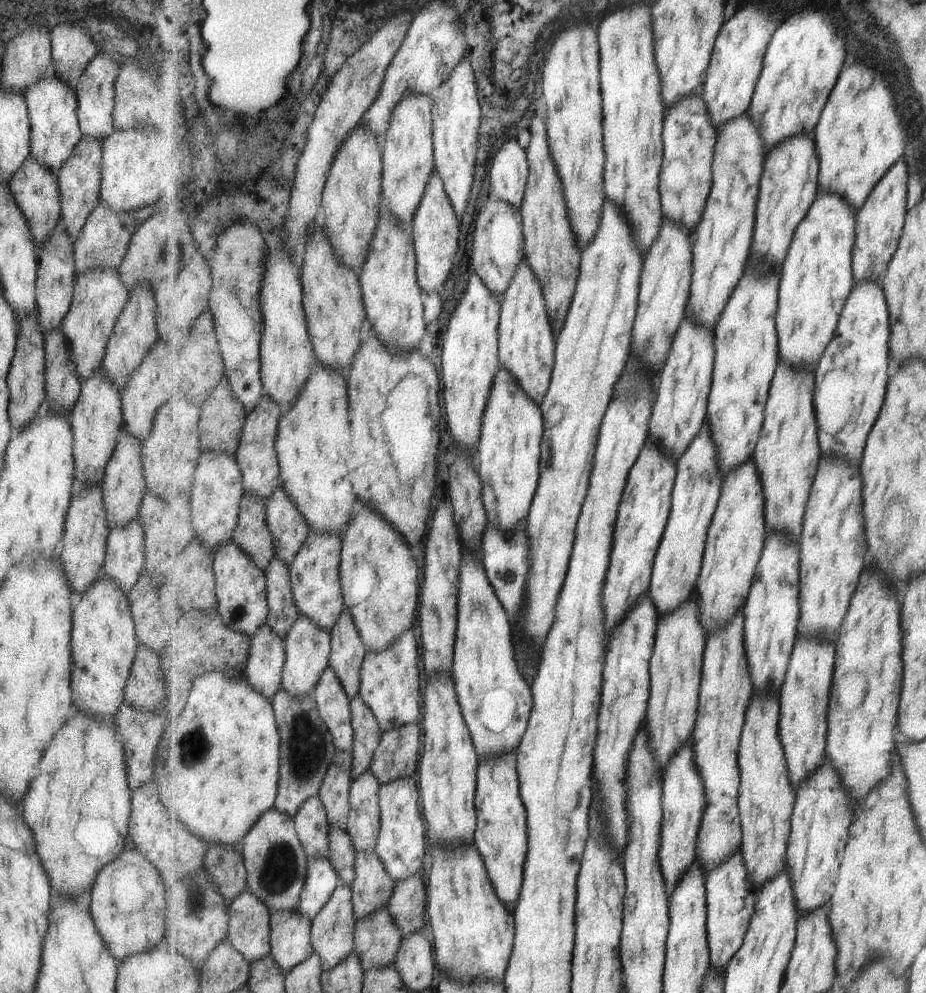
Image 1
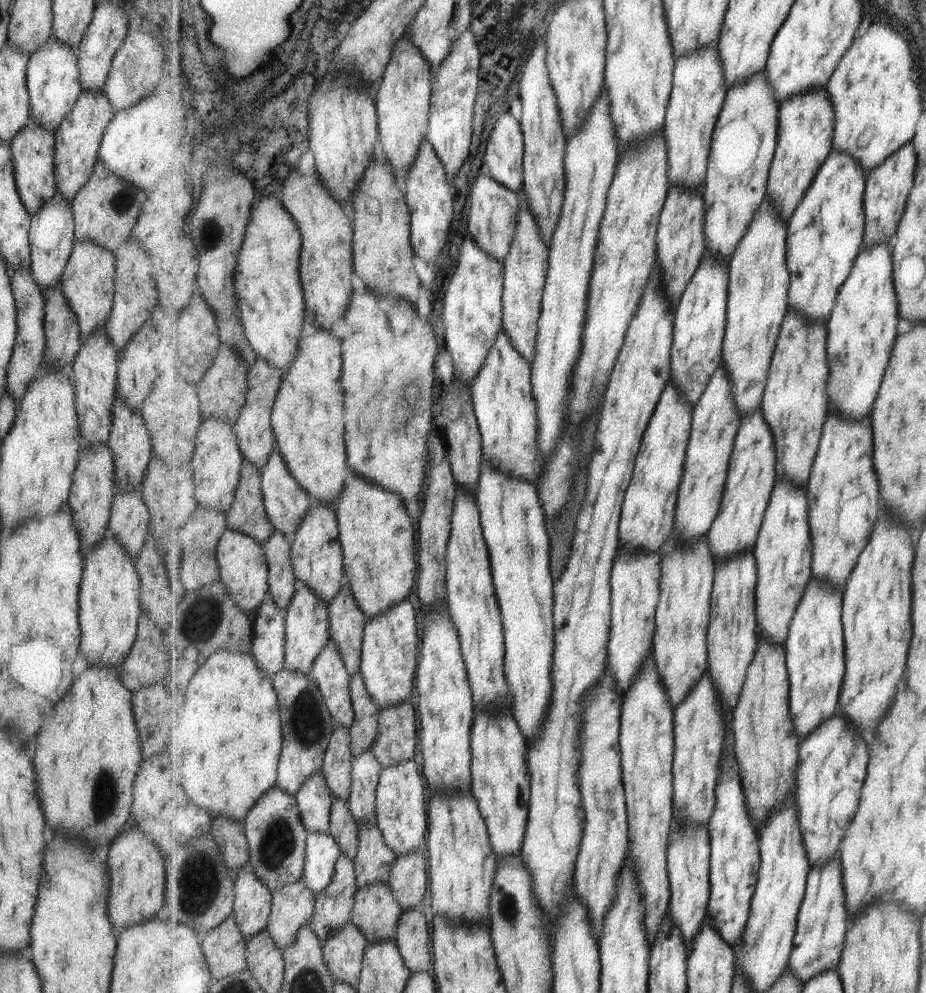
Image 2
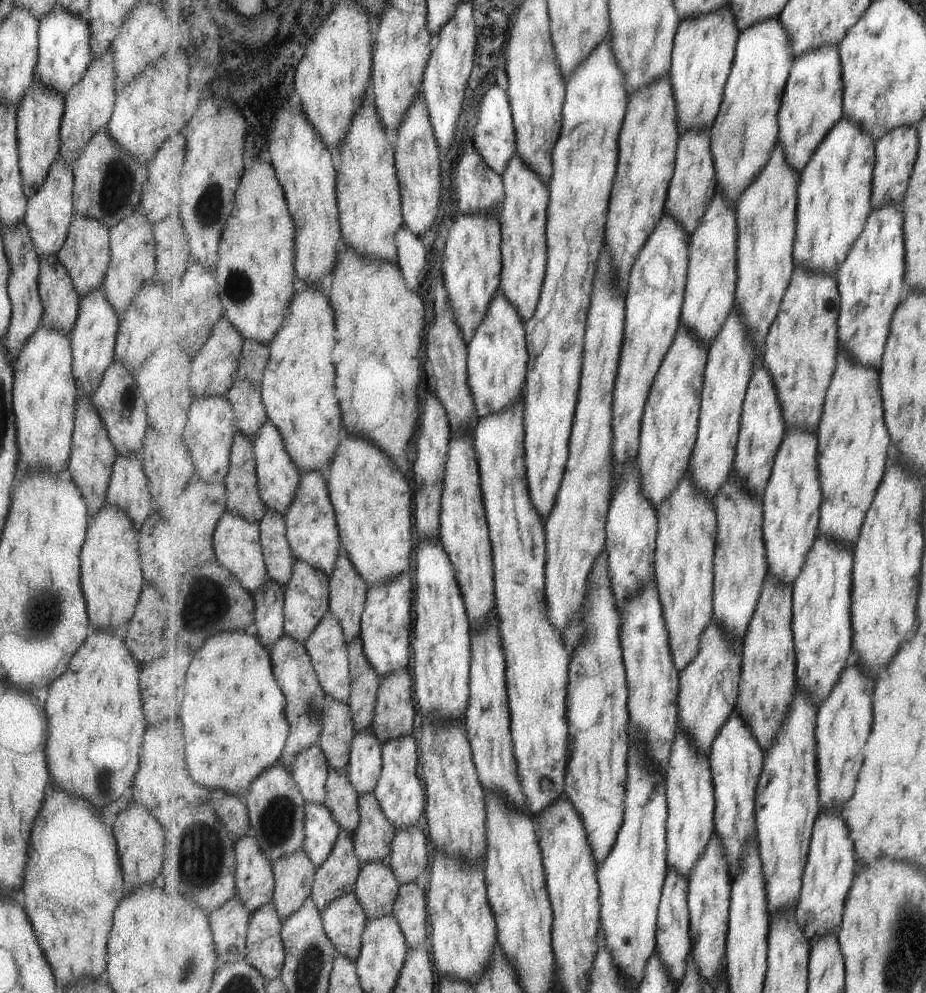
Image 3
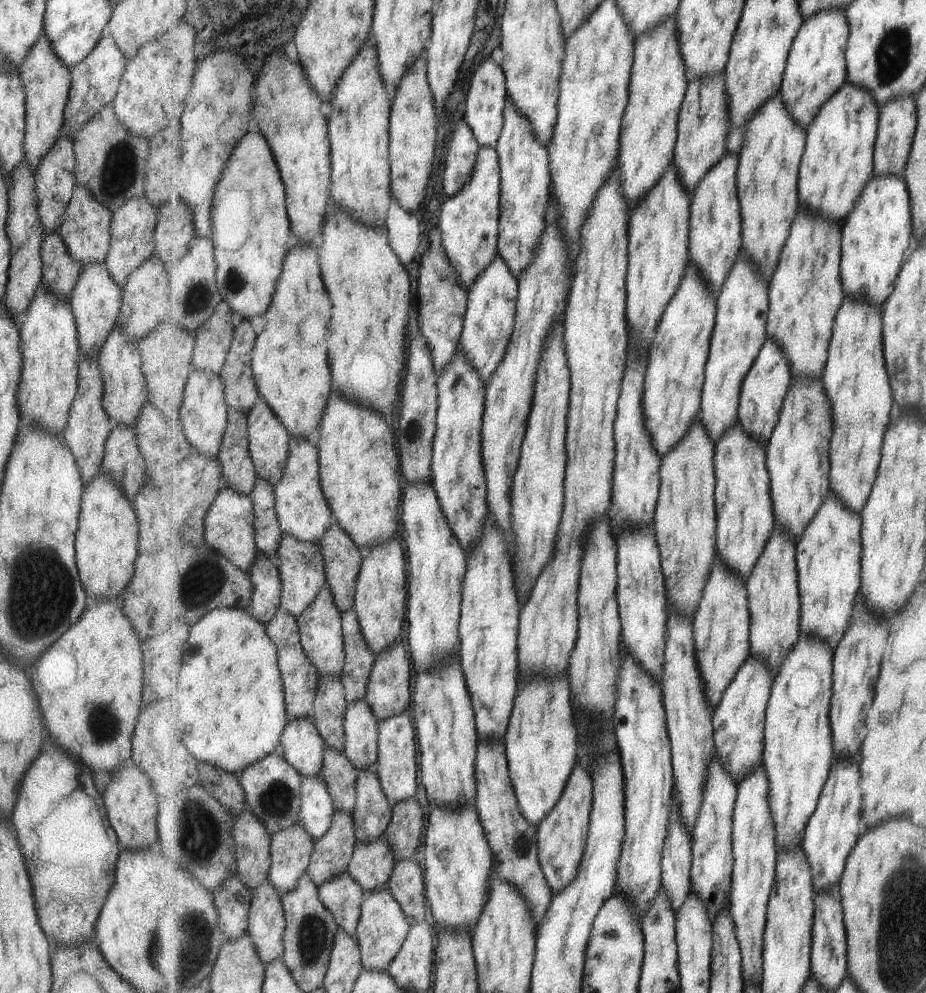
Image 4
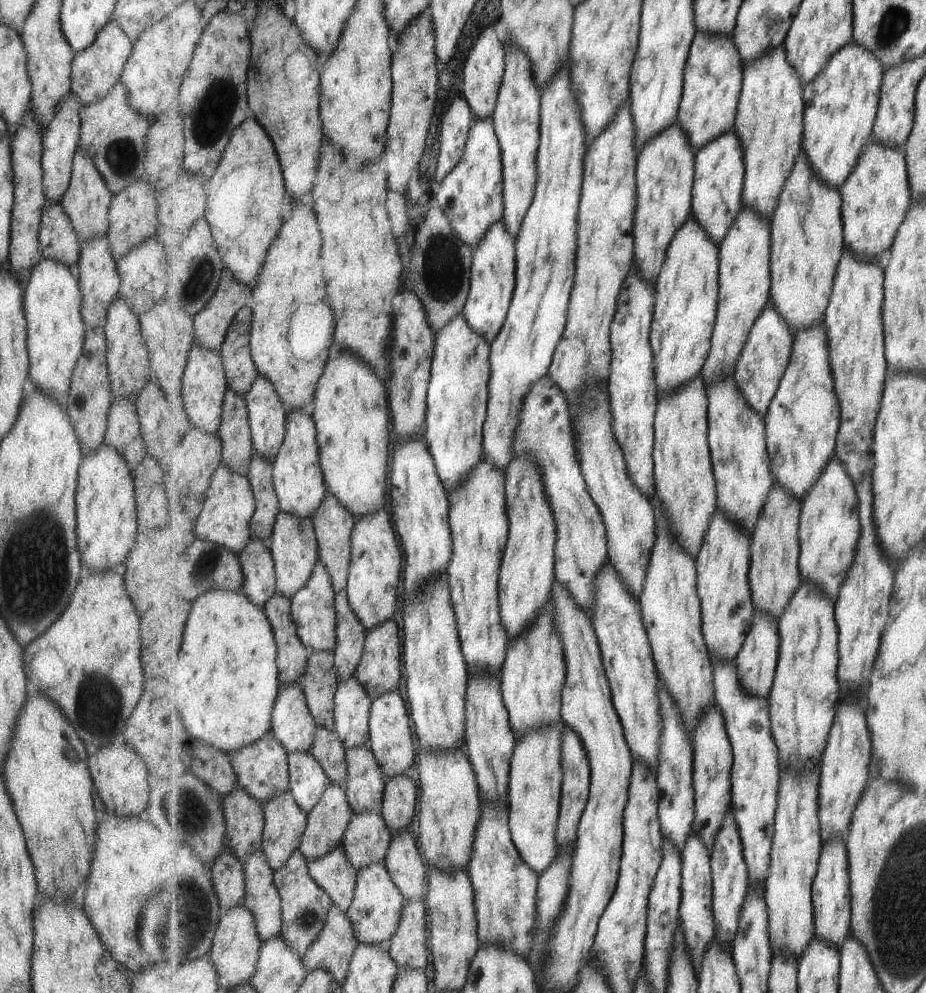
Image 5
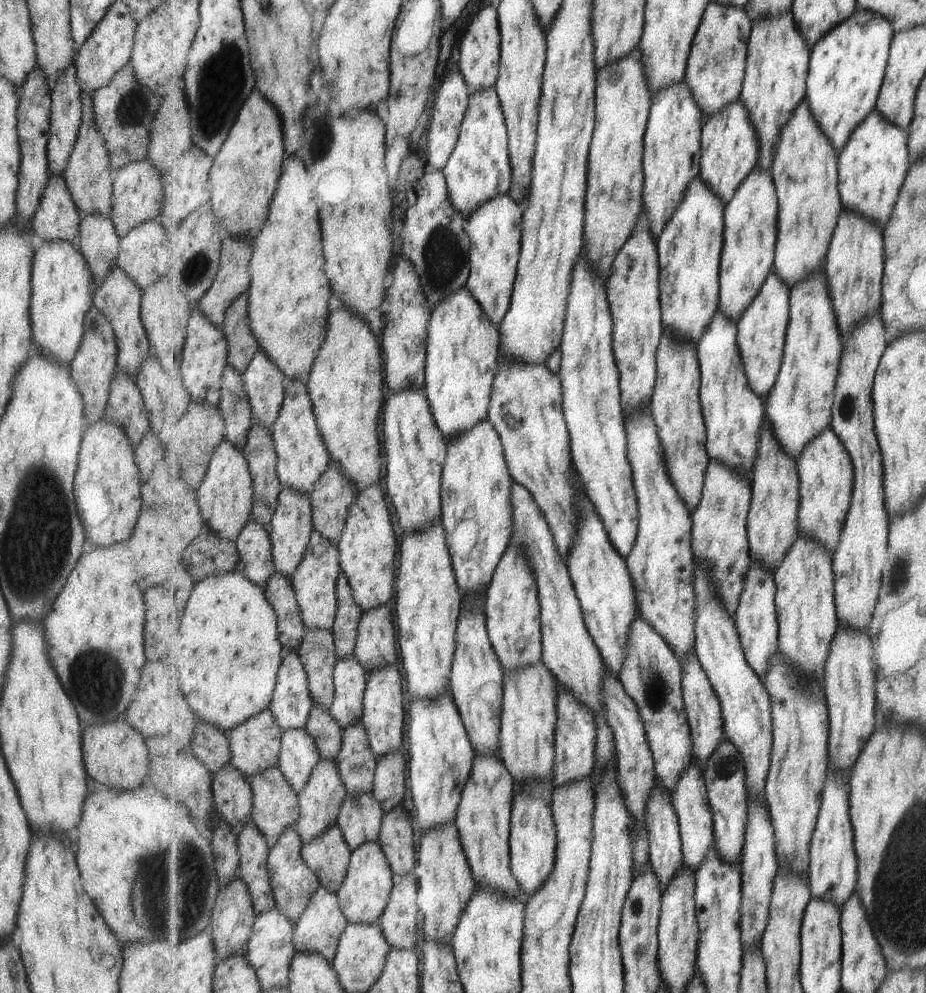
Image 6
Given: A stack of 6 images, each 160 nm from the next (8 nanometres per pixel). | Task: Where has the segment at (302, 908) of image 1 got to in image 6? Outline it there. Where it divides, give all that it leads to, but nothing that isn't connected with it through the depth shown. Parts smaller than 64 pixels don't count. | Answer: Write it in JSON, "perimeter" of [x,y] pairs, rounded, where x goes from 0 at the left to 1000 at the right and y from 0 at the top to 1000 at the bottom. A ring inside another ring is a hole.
{"perimeter":[[[330,733],[305,738],[301,772],[321,800],[329,796],[347,763],[343,749]]]}

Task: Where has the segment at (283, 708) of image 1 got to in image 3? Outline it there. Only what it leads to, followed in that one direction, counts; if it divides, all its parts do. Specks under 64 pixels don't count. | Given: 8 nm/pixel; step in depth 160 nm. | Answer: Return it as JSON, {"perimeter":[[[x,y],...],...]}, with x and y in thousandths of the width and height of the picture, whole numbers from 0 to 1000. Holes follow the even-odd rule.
{"perimeter":[[[309,638],[296,649],[293,661],[297,681],[301,691],[305,692],[306,699],[309,699],[309,720],[313,727],[313,742],[310,744],[309,754],[302,767],[312,777],[315,777],[321,760],[344,747],[350,732],[348,721],[354,711],[355,701],[348,692],[348,687],[343,684],[330,650],[325,646],[315,644]]]}

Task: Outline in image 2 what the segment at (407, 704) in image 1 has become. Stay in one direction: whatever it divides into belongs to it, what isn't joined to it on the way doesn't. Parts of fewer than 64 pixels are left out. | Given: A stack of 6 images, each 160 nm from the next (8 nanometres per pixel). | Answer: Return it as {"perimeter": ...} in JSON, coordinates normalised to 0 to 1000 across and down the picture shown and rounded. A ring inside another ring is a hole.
{"perimeter":[[[437,604],[417,617],[395,625],[395,637],[391,651],[391,673],[401,703],[411,715],[435,710],[446,705],[449,695],[448,677],[450,661],[454,661],[452,626],[444,606]]]}

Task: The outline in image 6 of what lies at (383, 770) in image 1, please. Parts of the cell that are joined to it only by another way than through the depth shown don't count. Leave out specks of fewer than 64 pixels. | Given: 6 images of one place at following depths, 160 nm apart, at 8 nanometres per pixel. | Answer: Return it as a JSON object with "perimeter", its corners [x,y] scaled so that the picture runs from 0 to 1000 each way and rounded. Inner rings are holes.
{"perimeter":[[[420,608],[393,617],[382,661],[398,677],[431,667],[424,616],[420,614]]]}

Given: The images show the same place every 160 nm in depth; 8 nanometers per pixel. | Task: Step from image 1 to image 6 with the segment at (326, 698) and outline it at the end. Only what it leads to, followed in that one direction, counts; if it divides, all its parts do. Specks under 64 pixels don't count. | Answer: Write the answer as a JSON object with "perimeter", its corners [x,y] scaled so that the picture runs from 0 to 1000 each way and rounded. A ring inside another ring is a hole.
{"perimeter":[[[342,533],[337,538],[328,563],[321,576],[314,581],[322,602],[326,623],[334,633],[361,634],[361,626],[365,620],[365,582],[369,578],[367,554],[350,538]]]}

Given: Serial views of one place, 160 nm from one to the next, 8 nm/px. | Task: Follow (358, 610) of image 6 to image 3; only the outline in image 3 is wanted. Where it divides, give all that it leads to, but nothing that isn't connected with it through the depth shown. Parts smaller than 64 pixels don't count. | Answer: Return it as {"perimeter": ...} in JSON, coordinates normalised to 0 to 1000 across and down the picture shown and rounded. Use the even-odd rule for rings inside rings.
{"perimeter":[[[389,640],[377,648],[376,654],[380,683],[380,698],[376,710],[382,719],[382,736],[389,738],[403,729],[413,683],[397,666]]]}

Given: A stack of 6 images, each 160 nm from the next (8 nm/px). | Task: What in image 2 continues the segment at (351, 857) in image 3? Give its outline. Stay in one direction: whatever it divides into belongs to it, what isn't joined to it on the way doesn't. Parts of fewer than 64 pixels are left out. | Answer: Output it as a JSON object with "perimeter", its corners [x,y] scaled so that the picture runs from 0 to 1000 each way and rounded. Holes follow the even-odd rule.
{"perimeter":[[[369,860],[360,888],[341,903],[340,918],[335,928],[348,949],[362,943],[379,928],[387,897],[382,866]]]}

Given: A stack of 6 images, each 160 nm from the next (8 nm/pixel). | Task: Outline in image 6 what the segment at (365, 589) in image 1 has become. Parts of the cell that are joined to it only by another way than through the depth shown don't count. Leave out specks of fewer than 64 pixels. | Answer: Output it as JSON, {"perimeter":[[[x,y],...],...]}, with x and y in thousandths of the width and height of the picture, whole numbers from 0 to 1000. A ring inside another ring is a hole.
{"perimeter":[[[375,310],[368,312],[357,320],[355,342],[340,362],[332,388],[353,453],[388,495],[409,487],[411,481],[409,419],[416,403],[414,385],[414,361],[405,336],[394,322]]]}

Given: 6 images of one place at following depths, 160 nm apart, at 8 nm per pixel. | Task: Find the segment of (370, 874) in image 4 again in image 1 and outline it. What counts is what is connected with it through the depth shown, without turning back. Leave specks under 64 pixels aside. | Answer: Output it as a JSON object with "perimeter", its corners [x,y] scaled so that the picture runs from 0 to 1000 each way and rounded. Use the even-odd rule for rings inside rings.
{"perimeter":[[[419,914],[400,923],[386,925],[382,959],[391,967],[394,979],[425,973],[435,945]]]}

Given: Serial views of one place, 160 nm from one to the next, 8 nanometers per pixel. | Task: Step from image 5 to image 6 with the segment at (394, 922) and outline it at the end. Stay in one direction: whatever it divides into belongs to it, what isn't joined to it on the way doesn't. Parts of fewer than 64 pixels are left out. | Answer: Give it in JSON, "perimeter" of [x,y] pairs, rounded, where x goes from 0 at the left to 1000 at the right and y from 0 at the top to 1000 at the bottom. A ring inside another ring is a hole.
{"perimeter":[[[396,849],[380,858],[374,887],[364,899],[378,930],[409,930],[425,895],[428,882],[410,849]]]}

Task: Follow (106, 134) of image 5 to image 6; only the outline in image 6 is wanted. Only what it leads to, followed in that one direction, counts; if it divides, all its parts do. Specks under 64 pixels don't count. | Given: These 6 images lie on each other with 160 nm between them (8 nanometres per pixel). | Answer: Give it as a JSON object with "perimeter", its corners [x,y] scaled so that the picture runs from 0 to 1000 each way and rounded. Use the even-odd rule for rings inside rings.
{"perimeter":[[[135,63],[119,82],[99,94],[99,112],[102,126],[111,140],[117,155],[119,176],[123,179],[125,173],[137,164],[154,162],[158,159],[163,122],[173,106],[174,99],[146,79],[139,63]]]}

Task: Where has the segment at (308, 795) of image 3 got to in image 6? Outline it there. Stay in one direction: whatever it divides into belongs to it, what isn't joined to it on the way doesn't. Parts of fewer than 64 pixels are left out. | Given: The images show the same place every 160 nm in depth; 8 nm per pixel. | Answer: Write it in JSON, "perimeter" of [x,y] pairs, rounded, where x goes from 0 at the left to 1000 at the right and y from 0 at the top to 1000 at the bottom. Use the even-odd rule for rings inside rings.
{"perimeter":[[[321,656],[308,657],[300,677],[293,717],[306,737],[329,734],[339,714],[330,673]]]}

